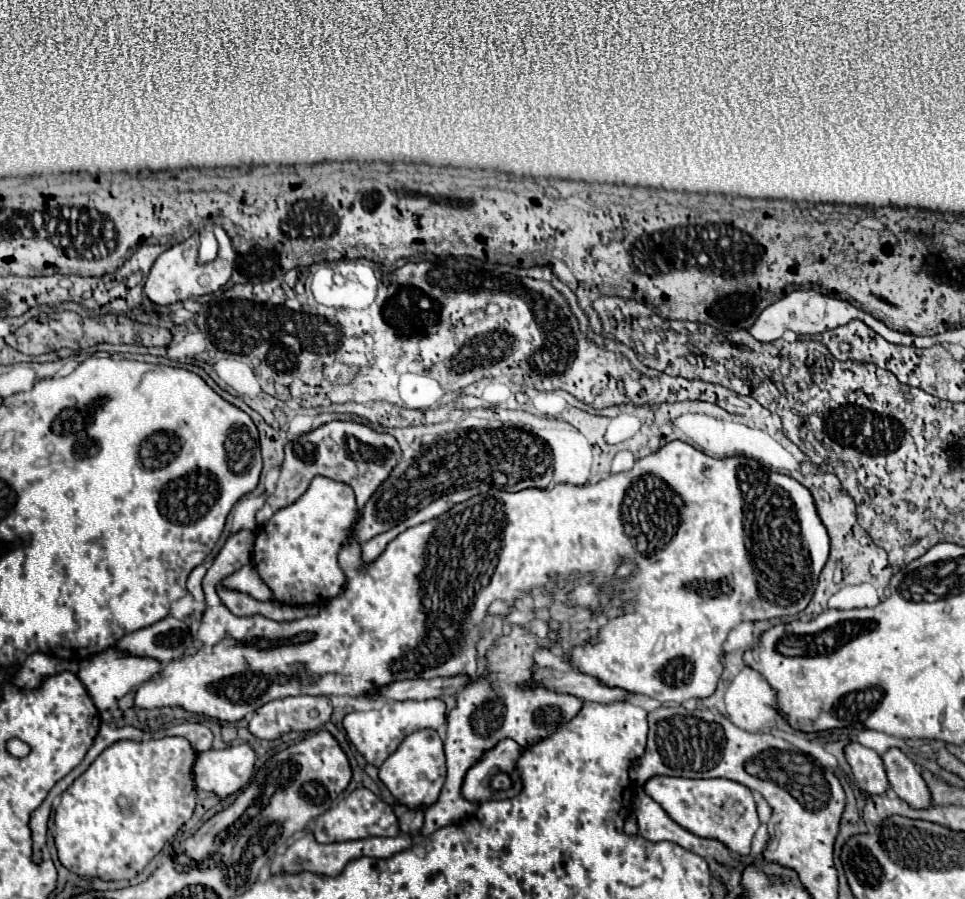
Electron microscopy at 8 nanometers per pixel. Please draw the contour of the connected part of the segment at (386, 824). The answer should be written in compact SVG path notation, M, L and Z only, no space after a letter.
M354 789L336 807L322 813L316 819L312 831L318 843L336 843L336 841L354 841L354 839L374 837L374 835L394 837L400 833L400 827L398 827L398 819L394 815L392 805L376 797L370 789Z

